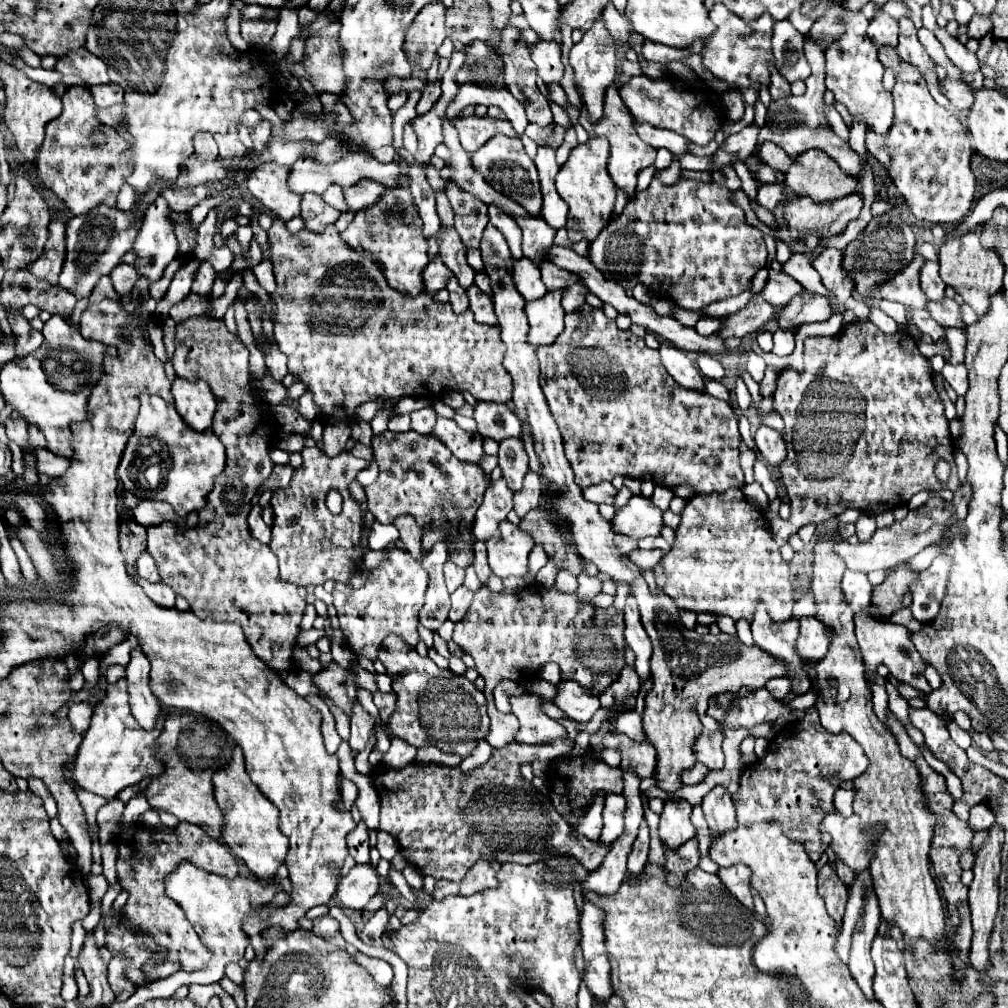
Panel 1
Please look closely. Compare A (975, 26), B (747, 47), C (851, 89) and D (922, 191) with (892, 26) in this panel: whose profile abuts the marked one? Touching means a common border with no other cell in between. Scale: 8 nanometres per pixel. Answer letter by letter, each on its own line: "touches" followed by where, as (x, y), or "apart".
A: apart
B: apart
C: touches (868, 36)
D: touches (886, 45)

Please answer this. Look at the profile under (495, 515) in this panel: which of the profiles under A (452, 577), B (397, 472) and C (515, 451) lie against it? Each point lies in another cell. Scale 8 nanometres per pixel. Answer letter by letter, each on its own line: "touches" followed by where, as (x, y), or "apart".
A: apart
B: touches (476, 509)
C: touches (506, 485)

